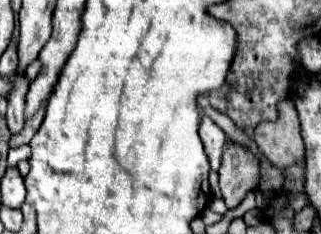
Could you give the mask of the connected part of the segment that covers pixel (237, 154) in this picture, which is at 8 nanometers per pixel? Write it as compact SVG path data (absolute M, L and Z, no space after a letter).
M230 140L222 154L222 166L218 174L226 206L236 208L250 190L258 188L260 162L246 146Z

